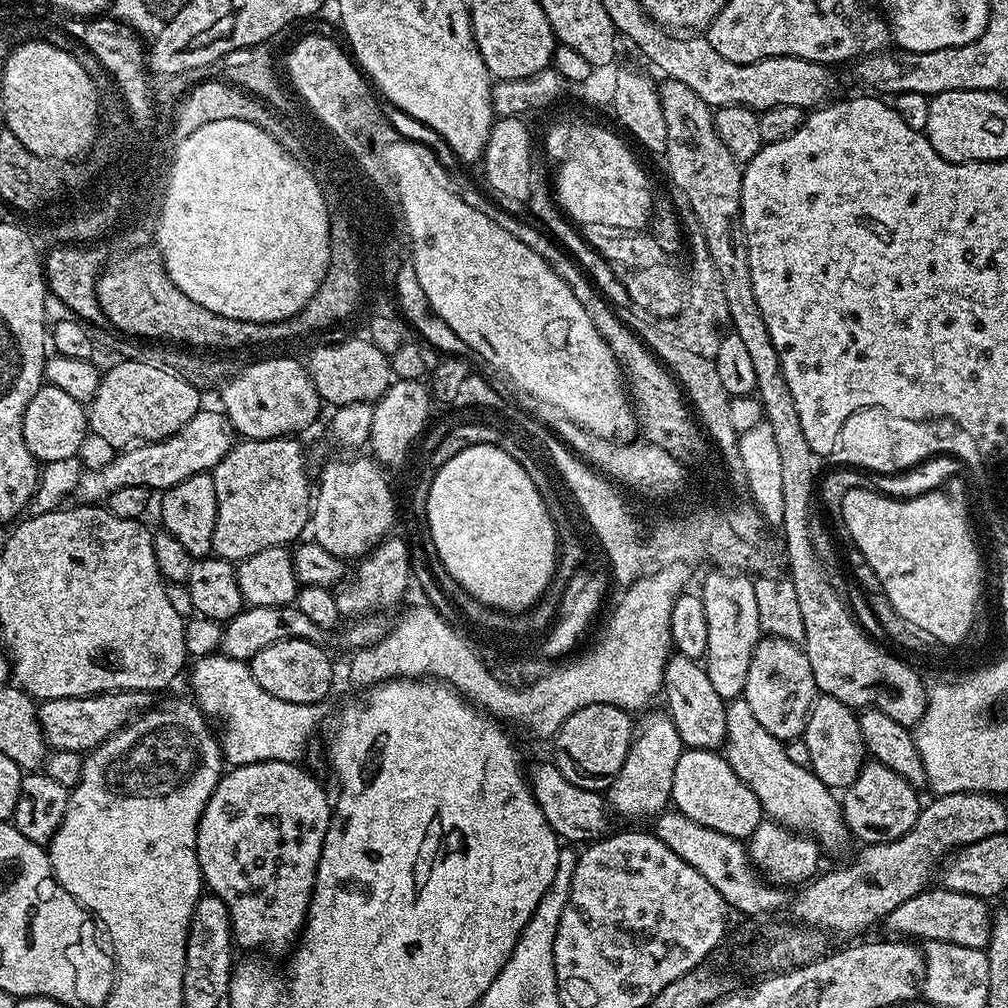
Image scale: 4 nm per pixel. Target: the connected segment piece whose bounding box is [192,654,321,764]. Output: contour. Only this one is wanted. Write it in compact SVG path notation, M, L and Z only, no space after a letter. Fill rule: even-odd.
M213 654L203 656L193 664L195 699L201 709L209 713L220 712L220 720L224 723L222 740L225 745L236 744L236 764L267 760L294 762L300 758L298 756L320 720L321 709L317 705L286 702L282 698L274 698L274 694L266 694L266 690L258 686L251 667L242 660Z

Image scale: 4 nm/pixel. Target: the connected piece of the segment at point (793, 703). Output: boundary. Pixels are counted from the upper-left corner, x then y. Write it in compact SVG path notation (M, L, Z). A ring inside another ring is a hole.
M777 636L761 639L750 658L750 670L746 673L742 697L750 706L754 718L758 718L758 722L762 722L762 726L766 726L774 738L785 742L801 739L817 695L814 673L803 647Z

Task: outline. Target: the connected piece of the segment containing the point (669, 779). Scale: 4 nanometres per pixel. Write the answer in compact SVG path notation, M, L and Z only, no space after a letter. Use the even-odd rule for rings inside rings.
M663 711L656 712L644 720L644 725L639 725L632 745L628 751L626 762L622 762L622 770L614 778L606 793L606 803L613 813L620 816L649 816L655 817L669 807L674 786L674 766L678 766L678 758L685 751L684 743L680 740L674 722Z

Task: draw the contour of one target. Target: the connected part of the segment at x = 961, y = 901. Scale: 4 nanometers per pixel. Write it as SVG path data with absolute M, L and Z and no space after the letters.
M929 886L914 894L914 898L906 898L902 906L890 910L886 925L888 924L889 930L892 931L889 933L900 938L913 938L918 942L938 940L970 949L980 949L988 944L992 925L992 910L987 904L989 903L983 897L950 891L943 886Z

